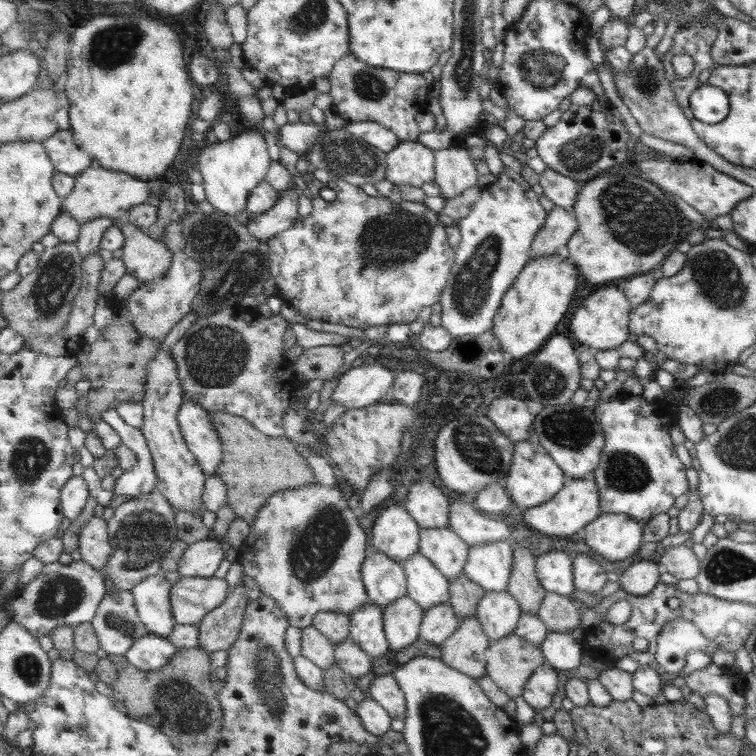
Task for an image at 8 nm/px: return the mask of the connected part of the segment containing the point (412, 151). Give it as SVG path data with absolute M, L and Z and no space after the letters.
M400 141L396 149L387 153L386 179L393 184L420 187L436 180L435 151L421 141Z

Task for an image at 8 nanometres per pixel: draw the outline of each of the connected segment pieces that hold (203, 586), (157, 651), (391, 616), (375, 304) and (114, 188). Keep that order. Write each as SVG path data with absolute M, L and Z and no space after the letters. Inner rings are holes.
M182 576L172 586L171 593L176 622L199 627L212 610L224 604L229 591L229 584L223 578Z
M149 634L133 644L126 657L139 670L153 672L168 665L179 649L169 638Z
M409 595L384 610L384 625L390 648L396 652L420 638L425 609Z
M330 177L326 183L313 178L307 186L313 194L312 213L300 217L293 229L266 243L271 250L268 258L270 272L276 282L276 296L283 303L308 319L361 329L381 324L386 327L402 322L411 324L419 320L419 312L423 308L440 303L452 276L455 255L446 241L437 211L423 202L394 202L385 196L369 196L360 186L341 178ZM325 187L336 191L334 201L321 198L321 190ZM315 224L320 226L321 232L315 232Z
M99 164L90 166L84 173L76 176L76 185L72 194L64 199L62 210L67 216L73 216L82 227L83 224L97 218L128 219L128 213L138 204L149 200L149 184L132 174L118 170L109 170Z

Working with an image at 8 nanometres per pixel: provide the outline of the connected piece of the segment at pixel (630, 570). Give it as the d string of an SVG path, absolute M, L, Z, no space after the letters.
M641 559L631 563L618 574L618 584L626 593L645 596L659 582L660 565L655 561Z

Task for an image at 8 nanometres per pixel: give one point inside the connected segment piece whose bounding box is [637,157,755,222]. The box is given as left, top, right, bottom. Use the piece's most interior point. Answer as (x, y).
(712, 193)

